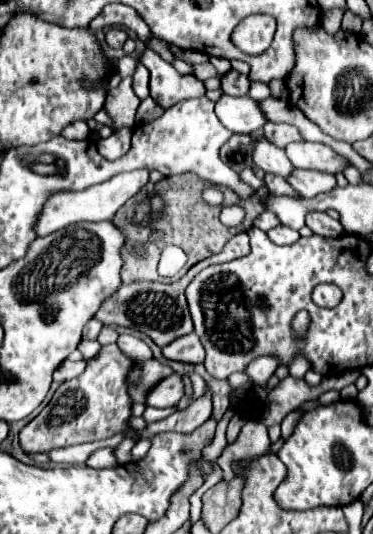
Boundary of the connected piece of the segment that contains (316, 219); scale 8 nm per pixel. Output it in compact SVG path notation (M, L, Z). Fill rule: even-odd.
M309 212L307 214L307 226L319 234L319 236L327 236L327 238L337 238L341 234L345 234L343 226L339 220L333 220L331 216L327 216L325 212Z

